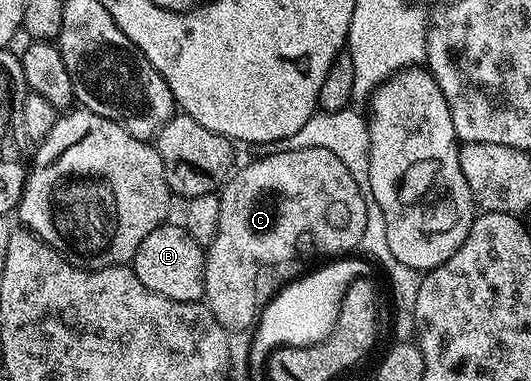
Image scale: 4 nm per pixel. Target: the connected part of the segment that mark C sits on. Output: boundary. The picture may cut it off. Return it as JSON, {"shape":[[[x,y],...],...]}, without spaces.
{"shape":[[[309,147],[301,151],[281,151],[277,155],[268,157],[256,157],[246,162],[248,165],[244,169],[236,168],[231,176],[227,178],[221,192],[219,193],[219,218],[216,223],[215,237],[212,238],[211,244],[206,246],[205,260],[203,263],[203,295],[208,311],[221,323],[224,329],[234,331],[234,329],[250,330],[257,321],[257,307],[255,309],[255,280],[259,277],[259,268],[262,265],[279,265],[282,261],[287,261],[295,253],[295,248],[299,245],[299,240],[304,237],[305,240],[311,241],[315,249],[320,249],[323,253],[335,253],[331,255],[347,255],[352,251],[358,250],[363,244],[365,235],[365,193],[364,190],[357,187],[353,175],[345,171],[345,163],[333,155],[333,151],[325,151],[321,147]]]}

